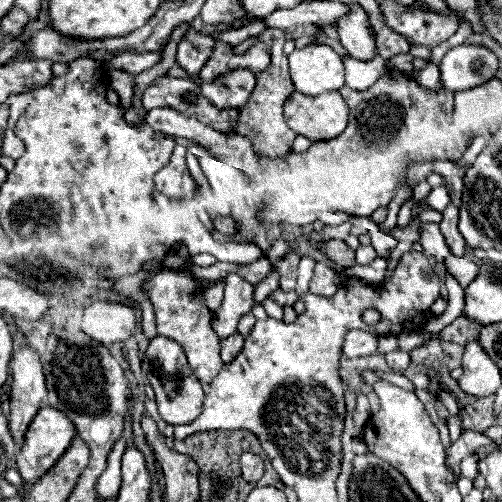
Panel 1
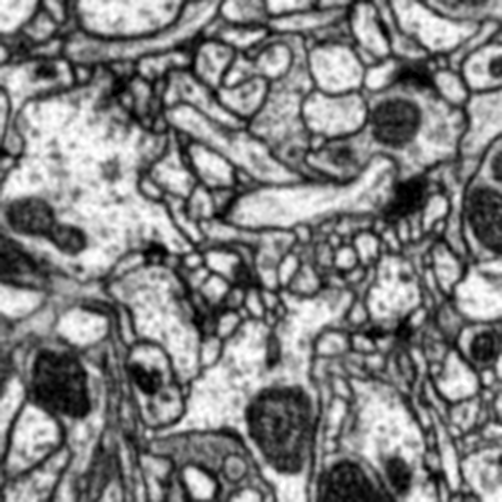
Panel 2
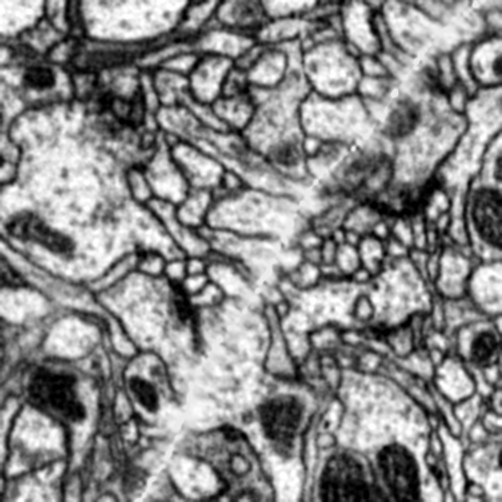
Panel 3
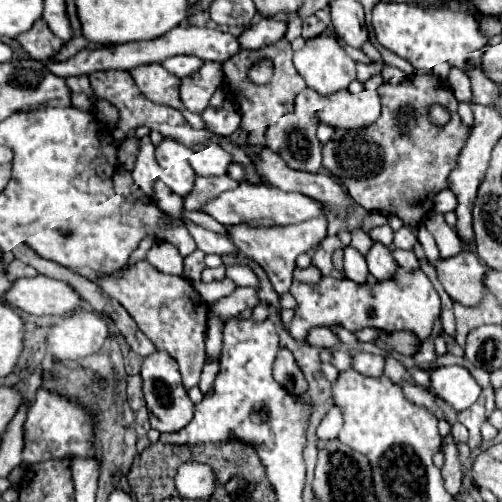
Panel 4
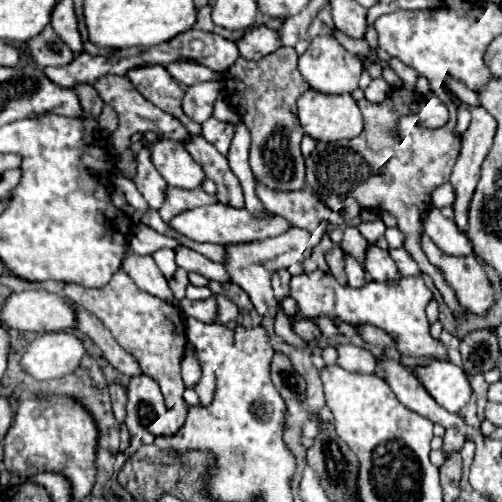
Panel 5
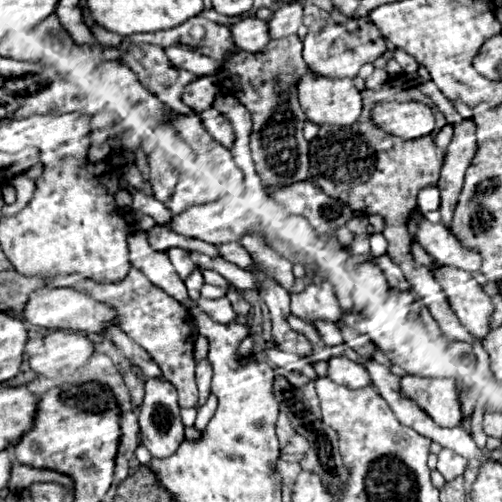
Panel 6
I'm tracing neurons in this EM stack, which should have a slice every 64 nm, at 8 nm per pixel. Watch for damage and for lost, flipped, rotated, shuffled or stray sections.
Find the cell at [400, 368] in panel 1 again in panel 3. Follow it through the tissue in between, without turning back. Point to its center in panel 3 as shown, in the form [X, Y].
[368, 363]

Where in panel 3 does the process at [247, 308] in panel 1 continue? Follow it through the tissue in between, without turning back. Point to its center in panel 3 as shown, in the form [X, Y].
[210, 295]

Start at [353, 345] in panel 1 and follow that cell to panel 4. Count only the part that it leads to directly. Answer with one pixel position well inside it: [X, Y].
[326, 338]

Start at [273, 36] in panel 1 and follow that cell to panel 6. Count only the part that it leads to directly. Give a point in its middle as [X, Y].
[265, 82]

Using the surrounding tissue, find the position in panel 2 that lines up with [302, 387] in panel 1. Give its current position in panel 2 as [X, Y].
[283, 386]

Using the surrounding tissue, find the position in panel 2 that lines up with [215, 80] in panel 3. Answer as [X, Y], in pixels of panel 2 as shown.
[218, 75]

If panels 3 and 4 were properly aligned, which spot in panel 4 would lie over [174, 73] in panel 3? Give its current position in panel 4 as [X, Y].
[166, 73]

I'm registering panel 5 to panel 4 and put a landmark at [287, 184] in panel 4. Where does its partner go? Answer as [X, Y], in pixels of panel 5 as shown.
[269, 198]

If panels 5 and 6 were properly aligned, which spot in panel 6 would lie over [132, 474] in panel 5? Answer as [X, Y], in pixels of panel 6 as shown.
[132, 488]

